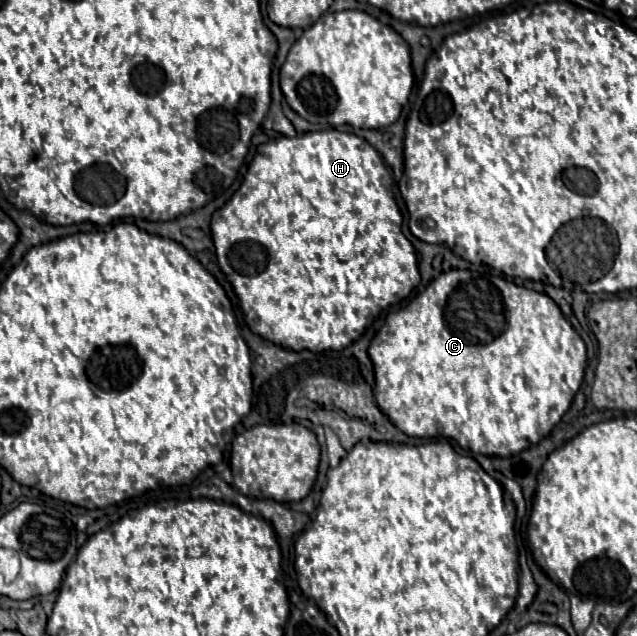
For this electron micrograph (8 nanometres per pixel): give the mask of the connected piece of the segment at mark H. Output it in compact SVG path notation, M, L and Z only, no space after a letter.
M337 129L313 131L298 134L297 137L279 137L257 147L257 153L249 165L249 171L241 187L221 209L213 213L211 218L211 235L215 253L217 253L217 263L221 271L227 275L229 283L233 285L241 301L245 321L253 333L261 335L263 339L275 345L281 345L293 351L303 351L303 349L339 351L351 345L353 341L357 341L371 319L375 319L387 307L401 303L419 285L421 275L417 269L417 255L415 255L413 245L407 241L407 237L401 231L401 213L389 191L389 185L391 185L391 173L383 157L365 139L353 133L341 133Z

